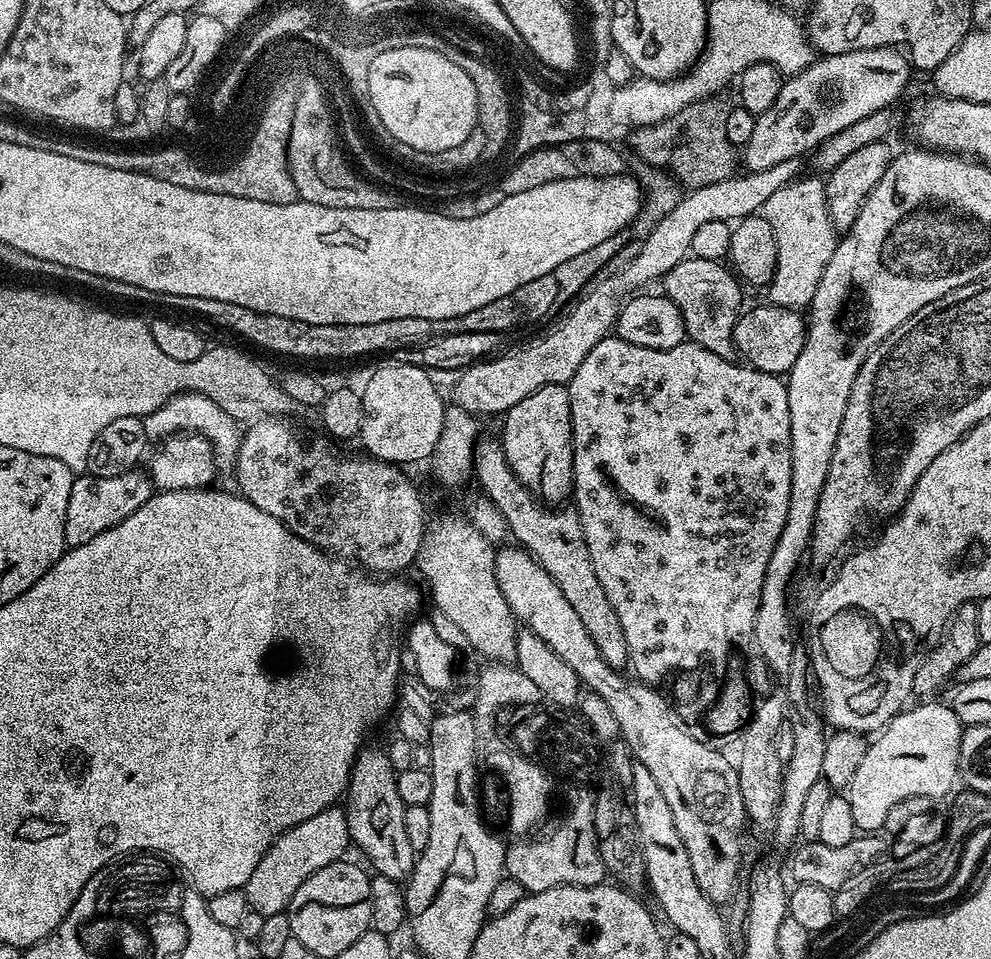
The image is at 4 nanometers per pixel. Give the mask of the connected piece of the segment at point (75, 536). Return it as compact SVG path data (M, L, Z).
M131 470L110 478L80 474L73 479L70 498L66 502L65 545L75 546L82 542L90 542L92 536L122 522L151 498L154 494L154 485L143 471L138 471Z

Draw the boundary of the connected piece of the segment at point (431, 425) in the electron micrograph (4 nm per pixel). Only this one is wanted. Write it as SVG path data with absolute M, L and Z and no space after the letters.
M390 362L384 364L362 387L362 426L360 427L359 443L364 443L363 451L367 455L384 460L388 464L409 466L415 460L431 457L439 435L442 434L446 409L446 400L436 393L432 380L421 366Z

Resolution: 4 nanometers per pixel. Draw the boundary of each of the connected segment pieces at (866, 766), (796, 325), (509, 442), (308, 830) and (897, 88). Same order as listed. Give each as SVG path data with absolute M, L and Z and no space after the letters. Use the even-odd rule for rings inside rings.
M920 702L917 708L907 707L892 717L875 737L877 740L869 743L862 763L858 770L854 770L846 797L861 833L881 831L890 806L894 806L894 802L902 802L902 798L947 797L957 787L961 722L947 703L928 703L932 702Z
M764 302L761 308L752 308L746 312L737 315L732 331L732 342L739 359L759 372L787 374L804 345L805 317L795 308L782 308L771 302Z
M547 384L522 398L518 406L503 413L504 433L498 436L504 457L516 481L537 501L560 506L573 495L572 490L572 415L567 387Z
M333 806L314 814L314 818L306 818L306 822L298 822L298 826L286 829L262 854L262 862L254 866L254 874L243 886L251 911L269 916L287 909L290 898L310 878L310 874L318 874L322 866L330 866L336 860L345 859L344 851L350 848L348 835L348 819L344 808Z
M896 46L850 50L846 54L813 59L810 66L787 77L781 83L774 102L765 112L756 116L754 134L750 134L748 143L742 148L743 167L749 172L762 171L787 159L803 157L804 152L811 153L817 144L846 130L846 126L854 126L854 122L870 114L889 109L889 105L903 94L904 87L908 84L908 72L910 73L910 61Z

